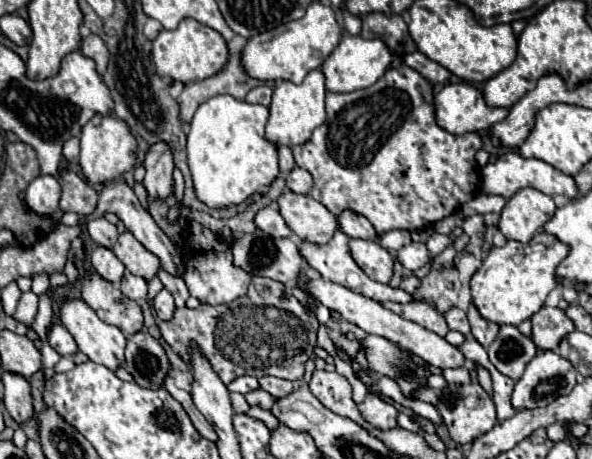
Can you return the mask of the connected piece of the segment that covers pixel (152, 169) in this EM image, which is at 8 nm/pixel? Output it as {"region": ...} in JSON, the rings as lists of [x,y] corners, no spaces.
{"region":[[[160,143],[160,147],[150,147],[146,153],[144,167],[146,167],[144,187],[148,191],[148,197],[156,201],[166,201],[172,195],[172,171],[174,171],[170,149],[164,147],[164,143]]]}

